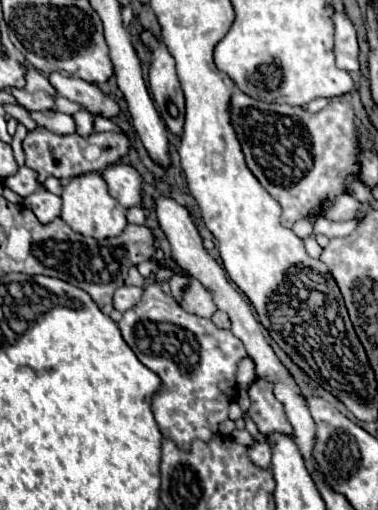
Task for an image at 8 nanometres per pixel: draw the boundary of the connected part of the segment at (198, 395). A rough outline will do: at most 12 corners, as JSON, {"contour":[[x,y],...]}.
{"contour":[[147,283],[119,321],[161,377],[151,401],[179,447],[209,441],[235,399],[231,331]]}

